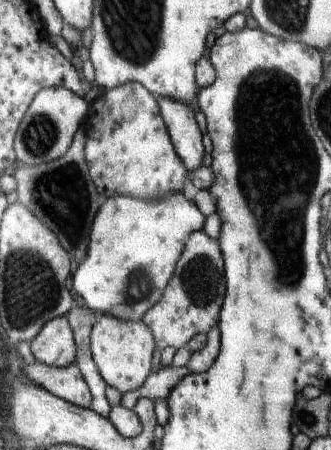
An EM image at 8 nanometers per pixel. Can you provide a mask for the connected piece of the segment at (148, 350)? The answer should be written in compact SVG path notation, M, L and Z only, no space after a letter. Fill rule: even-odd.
M101 314L100 320L91 330L91 353L100 376L112 388L122 394L134 392L146 382L146 378L153 372L152 354L154 354L155 340L152 331L140 321L120 320L112 314Z

